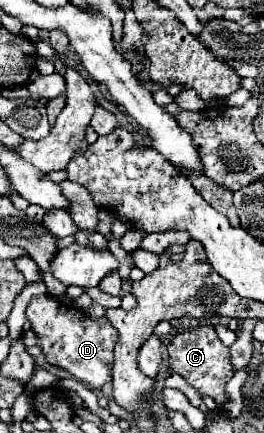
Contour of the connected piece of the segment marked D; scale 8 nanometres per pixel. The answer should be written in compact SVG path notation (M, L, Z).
M52 295L34 297L26 309L26 315L32 323L32 331L38 335L38 345L42 347L48 363L70 371L78 381L88 383L94 389L102 389L108 381L112 381L112 351L118 341L118 331L112 327L108 317L94 321L80 309L58 305Z

